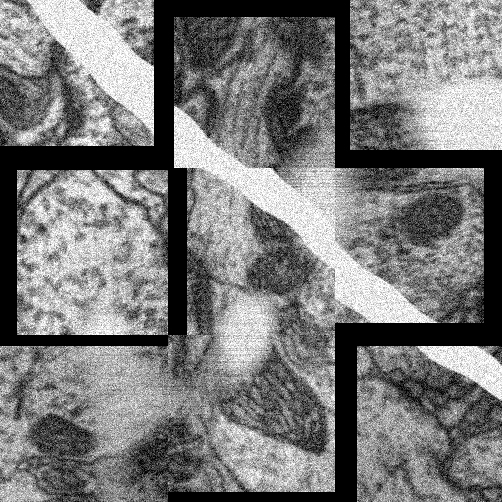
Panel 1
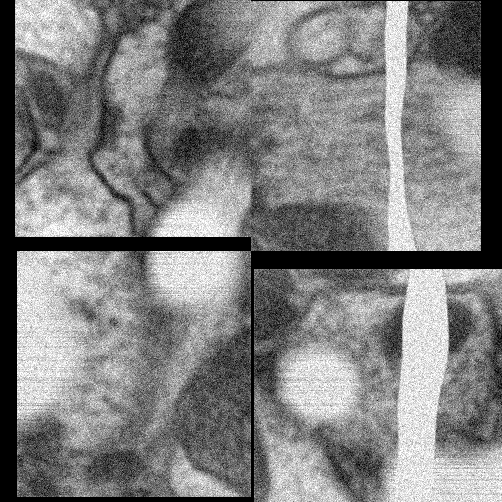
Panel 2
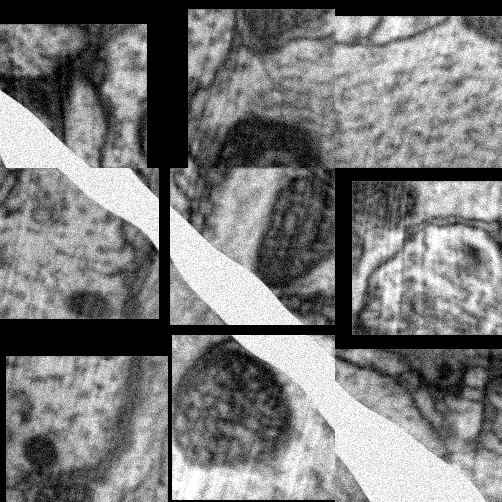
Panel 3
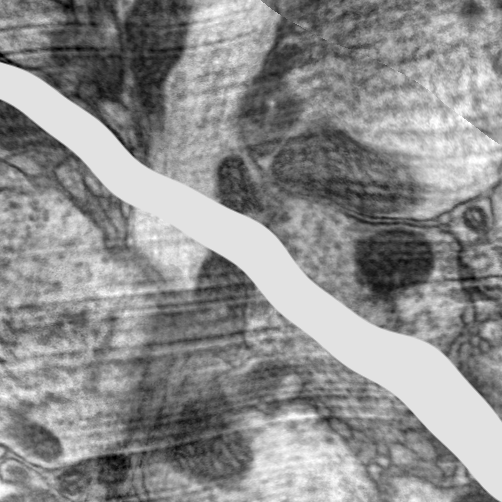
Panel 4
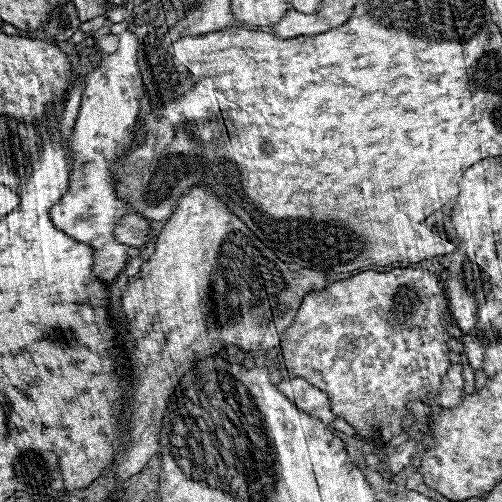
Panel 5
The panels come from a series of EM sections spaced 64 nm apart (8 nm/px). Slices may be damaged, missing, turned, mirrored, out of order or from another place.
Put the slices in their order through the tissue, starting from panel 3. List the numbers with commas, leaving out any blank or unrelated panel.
3, 5, 2, 1, 4

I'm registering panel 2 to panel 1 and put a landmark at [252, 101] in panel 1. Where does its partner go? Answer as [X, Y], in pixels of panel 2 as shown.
[245, 131]

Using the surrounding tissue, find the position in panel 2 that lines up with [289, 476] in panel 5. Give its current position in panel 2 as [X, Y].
[274, 479]

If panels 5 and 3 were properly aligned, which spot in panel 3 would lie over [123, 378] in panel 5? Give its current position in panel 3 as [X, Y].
[141, 386]

